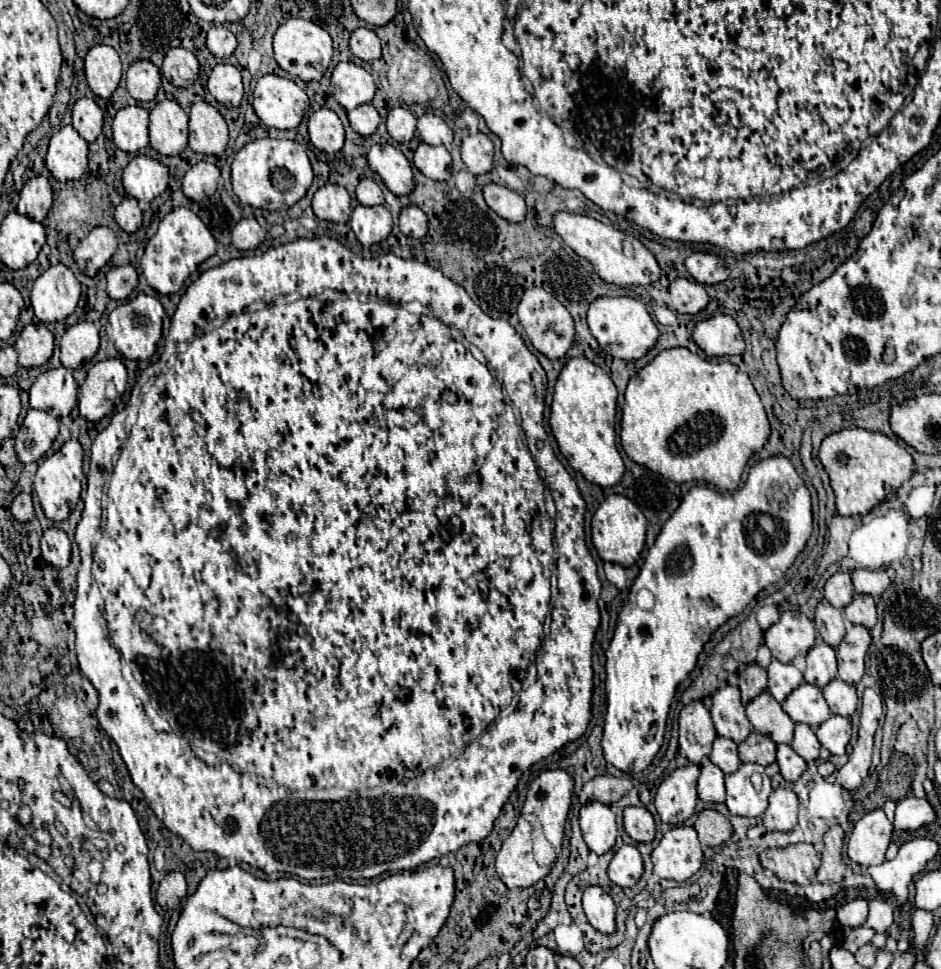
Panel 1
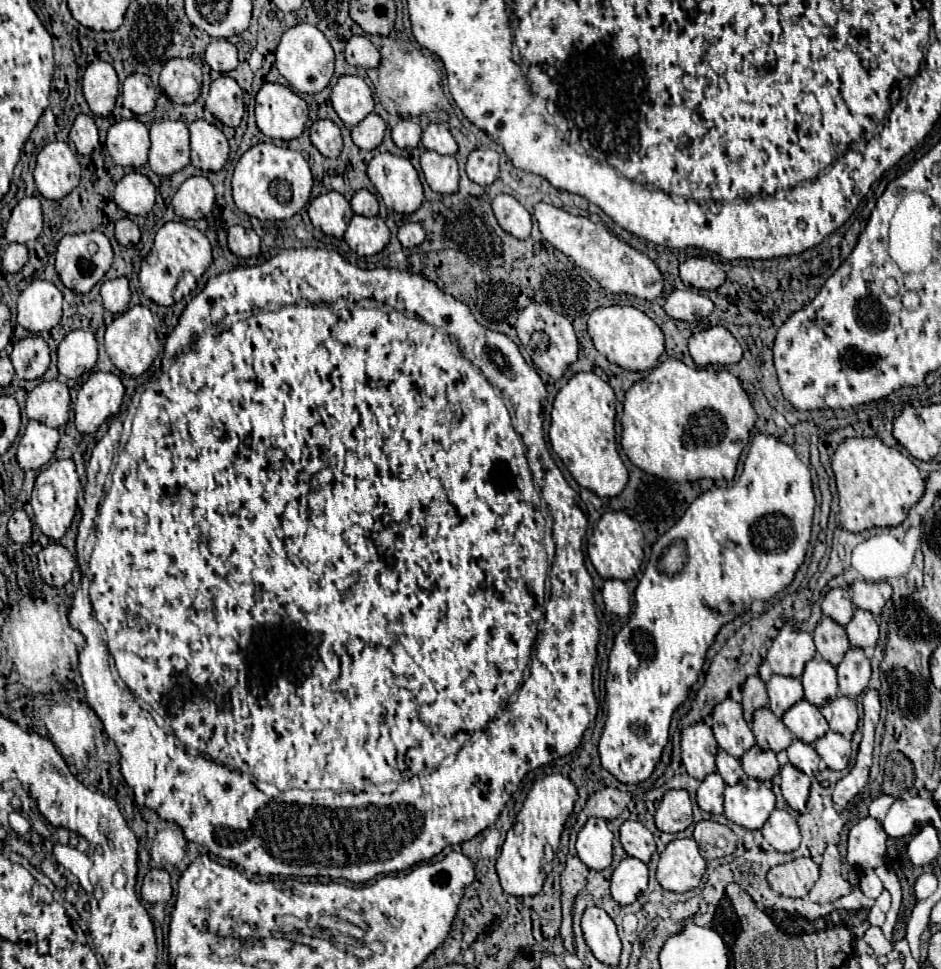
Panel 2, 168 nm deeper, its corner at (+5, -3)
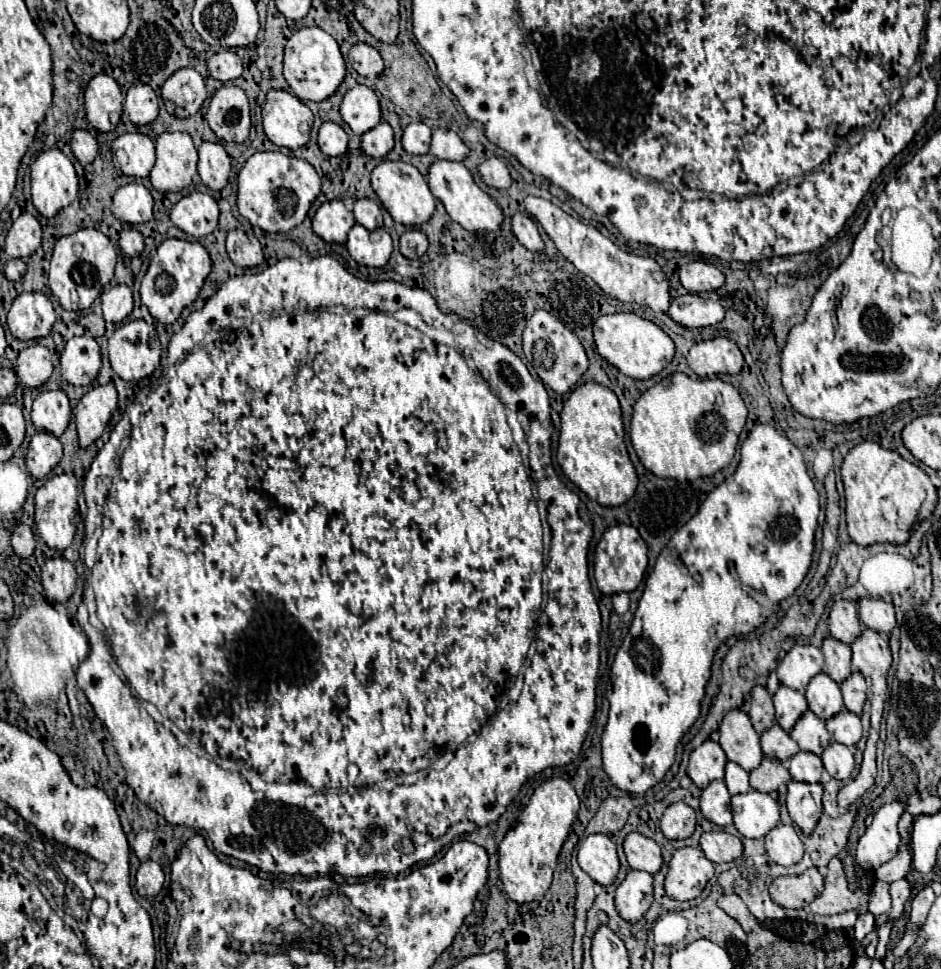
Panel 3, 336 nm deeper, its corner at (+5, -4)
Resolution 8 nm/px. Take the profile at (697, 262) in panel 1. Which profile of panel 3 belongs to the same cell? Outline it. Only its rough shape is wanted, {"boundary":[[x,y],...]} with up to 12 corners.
{"boundary":[[696,260],[680,266],[680,282],[690,294],[718,290],[724,274]]}

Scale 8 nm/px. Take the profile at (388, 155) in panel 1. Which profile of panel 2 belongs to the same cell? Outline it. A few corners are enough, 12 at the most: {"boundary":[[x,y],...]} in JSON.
{"boundary":[[376,153],[368,177],[384,205],[410,215],[424,199],[406,157]]}

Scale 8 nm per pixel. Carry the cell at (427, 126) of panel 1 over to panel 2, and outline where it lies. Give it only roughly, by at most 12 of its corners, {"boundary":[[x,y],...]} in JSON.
{"boundary":[[430,123],[422,145],[436,153],[454,155],[458,145],[440,123]]}

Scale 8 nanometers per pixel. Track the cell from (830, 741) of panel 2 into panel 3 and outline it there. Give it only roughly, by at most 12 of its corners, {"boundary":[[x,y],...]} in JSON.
{"boundary":[[832,742],[822,752],[828,774],[848,780],[854,754],[848,746]]}

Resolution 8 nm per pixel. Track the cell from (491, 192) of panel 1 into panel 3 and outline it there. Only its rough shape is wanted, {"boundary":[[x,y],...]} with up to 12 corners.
{"boundary":[[516,214],[512,232],[532,252],[542,252],[544,242],[530,216]]}

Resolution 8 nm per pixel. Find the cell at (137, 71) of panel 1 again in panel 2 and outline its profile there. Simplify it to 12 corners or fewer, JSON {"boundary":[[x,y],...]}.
{"boundary":[[144,73],[128,75],[124,105],[136,115],[150,113],[156,89]]}

